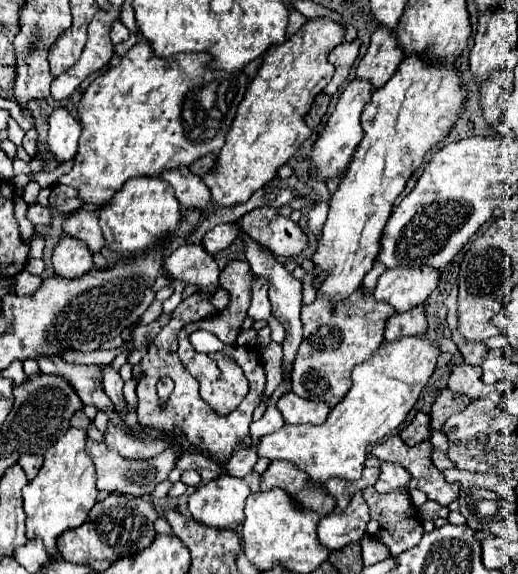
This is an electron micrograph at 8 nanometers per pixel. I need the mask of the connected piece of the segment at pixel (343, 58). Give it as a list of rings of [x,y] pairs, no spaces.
[[[344,41],[332,49],[332,53],[328,55],[328,61],[336,67],[336,71],[334,71],[332,81],[324,87],[326,95],[334,95],[338,91],[338,87],[344,83],[344,79],[350,73],[350,67],[354,65],[354,61],[358,57],[358,51],[360,51],[360,41],[352,41],[352,43]]]

